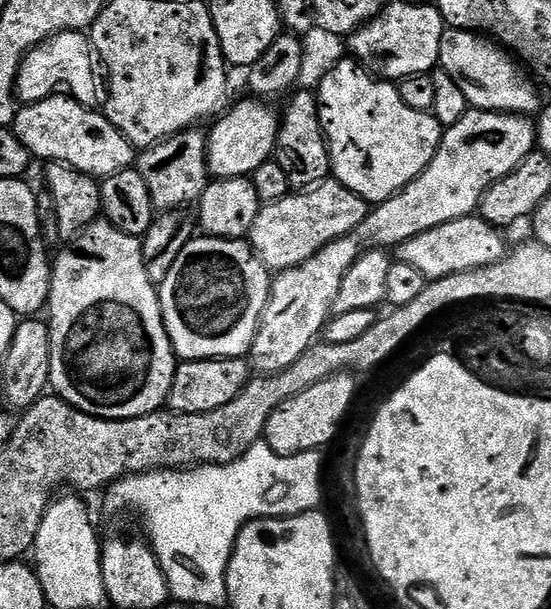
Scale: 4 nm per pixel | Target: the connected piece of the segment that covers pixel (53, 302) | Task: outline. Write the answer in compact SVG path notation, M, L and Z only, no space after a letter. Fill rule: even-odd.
M97 220L86 227L78 237L71 239L65 246L68 247L57 258L55 255L52 262L52 283L50 284L46 307L46 321L50 332L51 389L74 408L78 408L95 418L137 418L138 416L155 414L165 409L170 396L170 384L174 382L174 372L178 365L178 359L176 350L172 347L170 336L166 332L166 324L160 307L158 286L151 282L150 277L147 276L146 265L143 264L141 239L114 228L107 220Z

